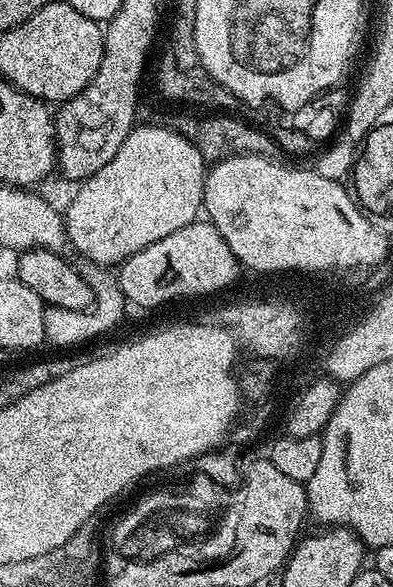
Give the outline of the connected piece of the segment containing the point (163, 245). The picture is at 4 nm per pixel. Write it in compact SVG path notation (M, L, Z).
M193 222L166 234L158 242L135 252L119 265L118 279L121 294L140 308L156 308L175 296L208 296L228 288L242 272L236 255L230 250L219 230L211 222Z

